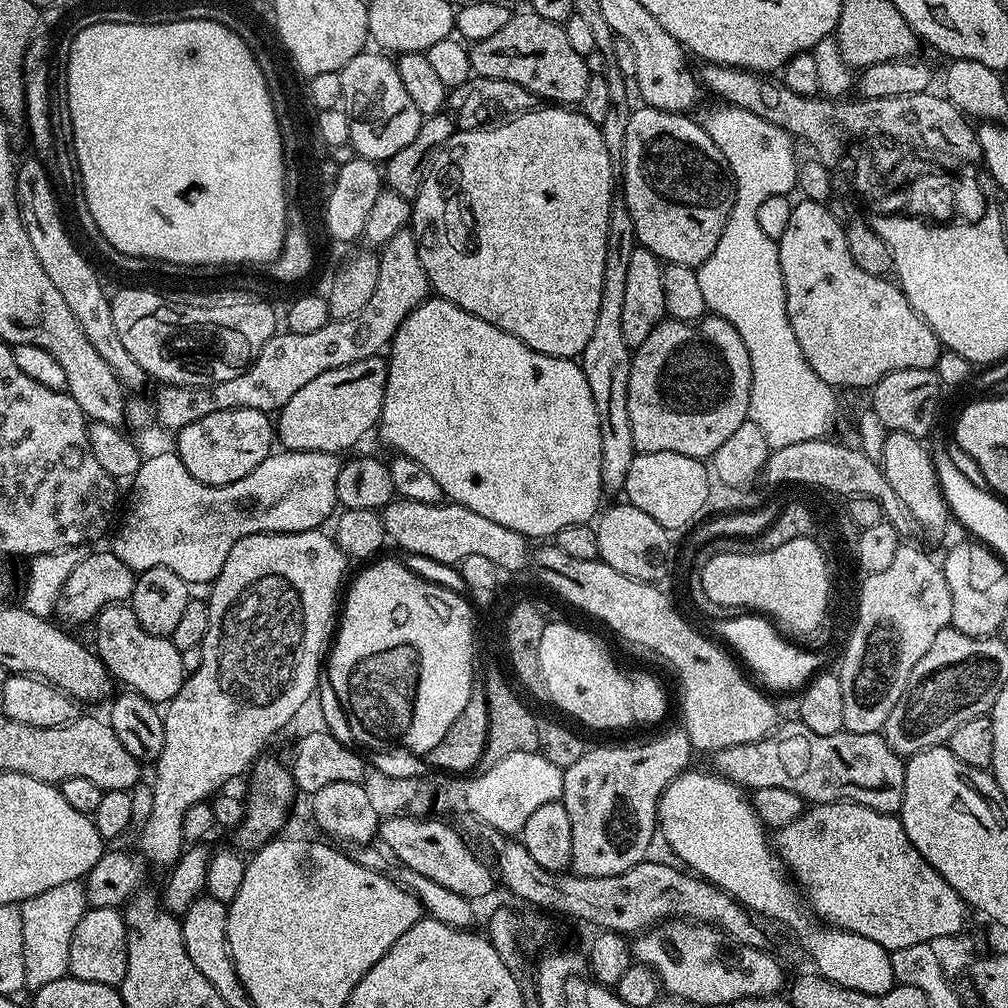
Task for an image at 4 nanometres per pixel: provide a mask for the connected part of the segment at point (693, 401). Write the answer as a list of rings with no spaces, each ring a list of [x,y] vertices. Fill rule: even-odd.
[[[705,315],[699,322],[691,320],[673,320],[665,318],[656,325],[646,338],[646,342],[635,345],[630,366],[630,386],[628,387],[628,409],[630,410],[630,430],[634,434],[634,446],[637,452],[673,452],[686,454],[695,460],[710,458],[748,420],[748,407],[750,406],[750,386],[752,385],[752,371],[750,370],[750,354],[746,354],[746,346],[742,338],[738,338],[738,330],[730,326],[721,316]]]

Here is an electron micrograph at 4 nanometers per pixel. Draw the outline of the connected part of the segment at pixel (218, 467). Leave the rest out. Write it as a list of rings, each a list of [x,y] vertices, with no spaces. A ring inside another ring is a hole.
[[[235,408],[206,414],[190,426],[175,433],[174,451],[182,458],[182,466],[198,478],[198,482],[210,486],[222,486],[246,478],[254,466],[258,466],[274,451],[274,420],[269,413],[253,408]]]

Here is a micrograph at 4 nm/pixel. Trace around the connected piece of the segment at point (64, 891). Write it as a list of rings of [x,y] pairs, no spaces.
[[[79,883],[54,886],[50,890],[42,890],[42,894],[34,898],[25,900],[19,907],[27,987],[35,990],[46,986],[46,982],[58,982],[58,978],[69,975],[70,938],[74,934],[74,926],[78,926],[86,911],[83,887]]]

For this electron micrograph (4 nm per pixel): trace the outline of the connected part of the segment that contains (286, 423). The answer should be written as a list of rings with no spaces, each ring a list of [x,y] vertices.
[[[383,355],[362,358],[358,362],[350,362],[350,366],[338,366],[338,370],[326,370],[326,374],[318,374],[314,382],[306,382],[290,402],[278,412],[278,440],[290,452],[323,452],[340,454],[352,448],[368,431],[375,429],[380,423],[380,411],[384,405],[386,394],[386,378],[388,377],[388,361]]]

